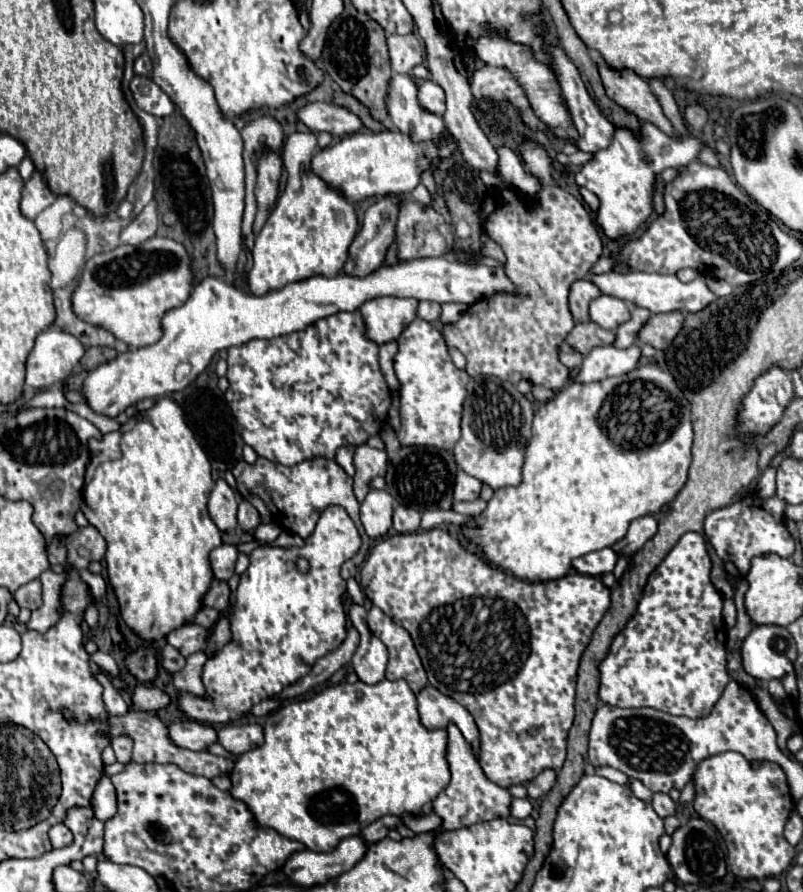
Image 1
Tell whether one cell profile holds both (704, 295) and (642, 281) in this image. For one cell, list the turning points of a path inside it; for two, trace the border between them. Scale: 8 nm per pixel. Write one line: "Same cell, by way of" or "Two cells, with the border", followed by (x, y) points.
Same cell, by way of (673, 290)

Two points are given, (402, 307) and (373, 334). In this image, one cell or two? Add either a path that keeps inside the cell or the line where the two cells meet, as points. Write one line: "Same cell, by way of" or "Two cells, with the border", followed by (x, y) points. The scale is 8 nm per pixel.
Same cell, by way of (386, 312), (375, 320)

